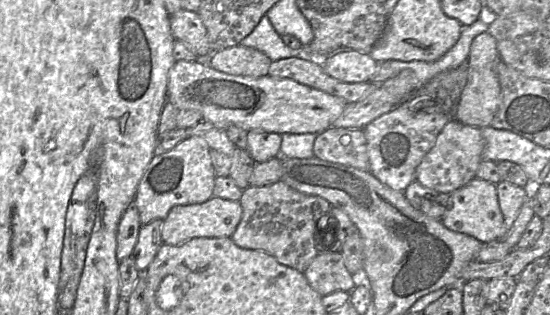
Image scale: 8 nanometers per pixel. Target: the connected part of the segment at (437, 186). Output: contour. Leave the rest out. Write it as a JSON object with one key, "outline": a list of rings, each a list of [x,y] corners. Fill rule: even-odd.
{"outline":[[[451,119],[417,166],[415,181],[435,191],[451,194],[476,177],[476,171],[482,161],[483,148],[484,140],[479,128]]]}

